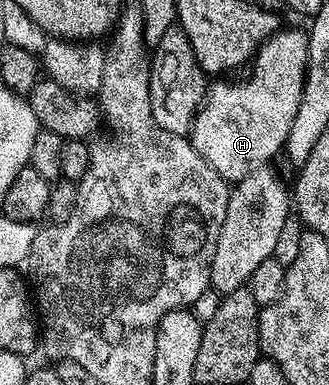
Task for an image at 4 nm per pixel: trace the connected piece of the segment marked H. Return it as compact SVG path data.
M285 27L265 40L256 51L245 80L236 80L233 84L216 84L207 89L204 103L192 119L190 139L196 153L208 163L219 176L229 182L247 180L263 166L267 160L281 155L288 141L290 126L294 122L294 114L298 114L298 106L304 93L304 76L308 72L308 32Z

